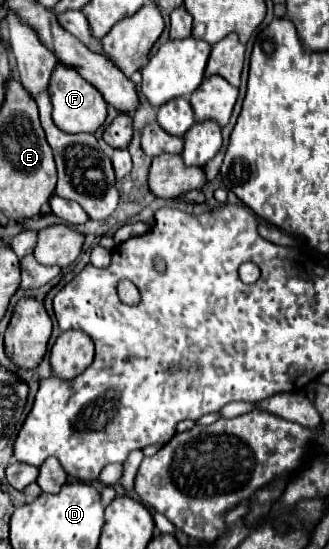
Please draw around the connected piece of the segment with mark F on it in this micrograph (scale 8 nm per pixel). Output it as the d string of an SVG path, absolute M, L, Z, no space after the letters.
M58 63L52 71L48 93L54 107L52 119L56 127L64 133L96 133L96 129L106 119L106 101L100 95L100 91L94 85L90 85L86 79L82 79L78 71L72 71L62 63Z

